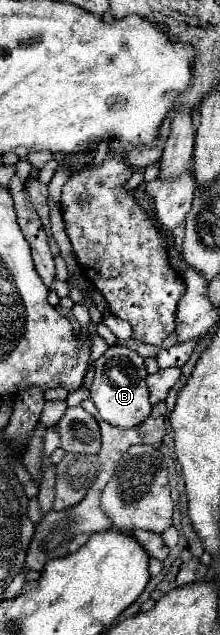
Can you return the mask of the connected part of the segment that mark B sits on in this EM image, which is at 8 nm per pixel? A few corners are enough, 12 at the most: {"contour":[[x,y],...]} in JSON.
{"contour":[[123,345],[95,361],[89,389],[119,429],[149,413],[143,357]]}

